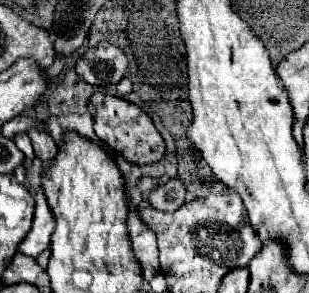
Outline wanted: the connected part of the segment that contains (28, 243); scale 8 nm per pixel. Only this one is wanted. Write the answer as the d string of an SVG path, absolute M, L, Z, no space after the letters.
M37 192L35 196L35 216L33 216L33 226L25 240L19 244L19 252L37 258L49 244L51 244L51 234L55 230L55 218L53 212L49 210L47 198L43 192Z

